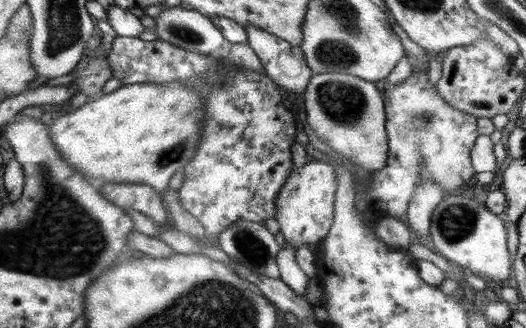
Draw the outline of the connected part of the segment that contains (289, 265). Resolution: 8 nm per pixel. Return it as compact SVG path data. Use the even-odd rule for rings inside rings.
M286 243L282 249L278 250L276 256L276 264L278 272L280 272L280 279L286 283L298 296L306 299L305 290L308 285L308 276L298 266L296 258L294 257L295 248L292 244Z

